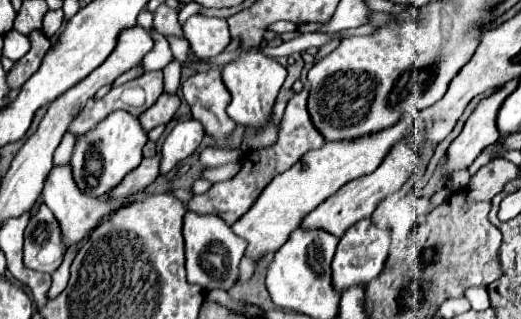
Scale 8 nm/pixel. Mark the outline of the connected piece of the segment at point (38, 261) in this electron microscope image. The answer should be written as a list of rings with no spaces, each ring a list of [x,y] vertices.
[[[41,205],[39,213],[31,217],[25,229],[23,263],[33,271],[53,273],[63,263],[65,245],[61,243],[61,233],[53,213]]]

